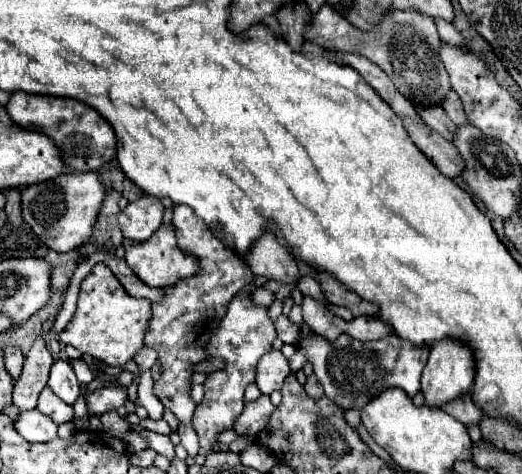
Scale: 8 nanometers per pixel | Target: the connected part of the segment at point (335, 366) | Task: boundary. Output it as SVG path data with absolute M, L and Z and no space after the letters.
M311 335L309 339L301 339L297 349L307 357L307 361L313 363L313 371L317 381L323 385L325 395L343 409L363 409L363 405L387 387L401 387L409 397L417 395L421 371L429 357L427 345L411 345L411 341L403 341L395 335L369 343L361 343L347 335L341 335L335 343L329 343L319 335Z

